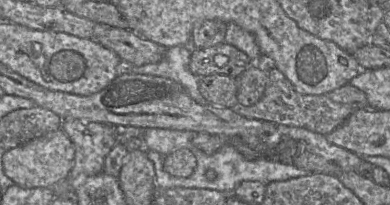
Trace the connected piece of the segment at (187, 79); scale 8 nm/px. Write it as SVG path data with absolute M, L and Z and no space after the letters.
M177 45L168 48L161 61L134 66L133 70L136 73L170 78L180 83L194 101L197 103L207 103L199 89L200 77L193 74L189 68L191 53L191 46Z

